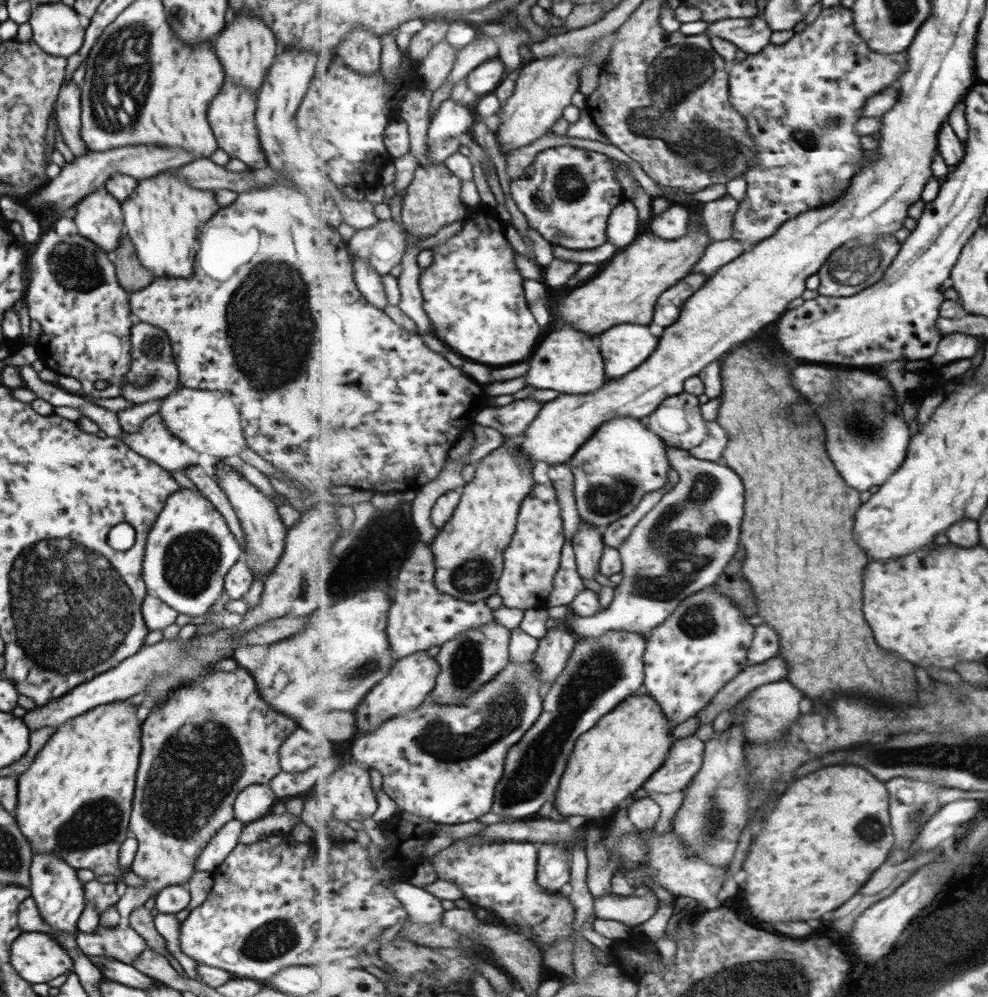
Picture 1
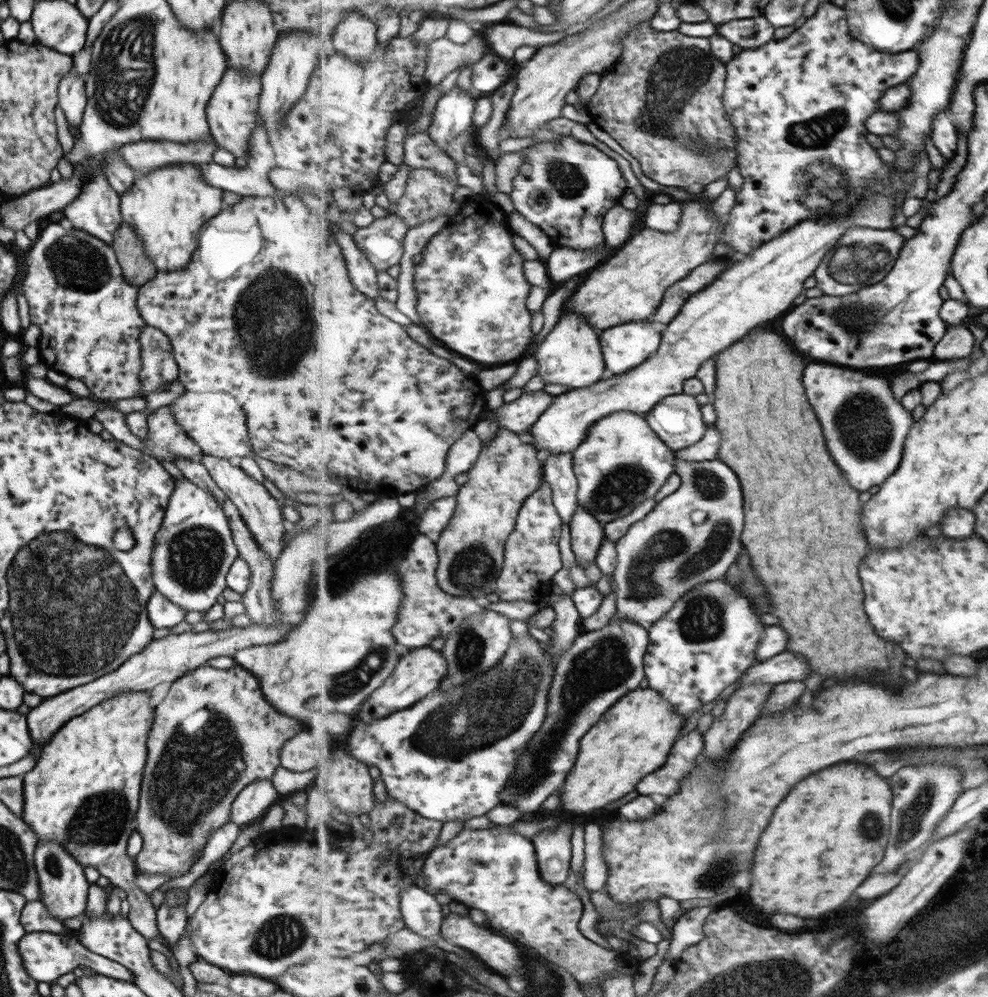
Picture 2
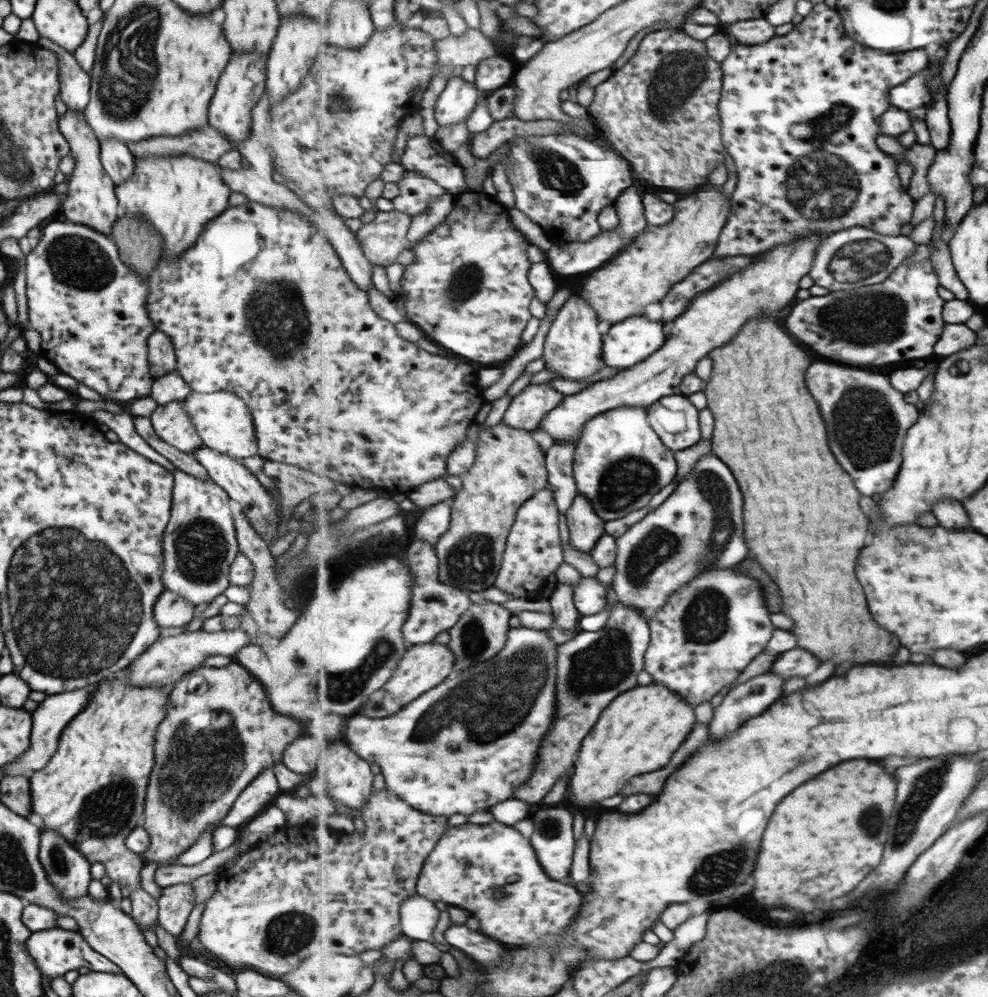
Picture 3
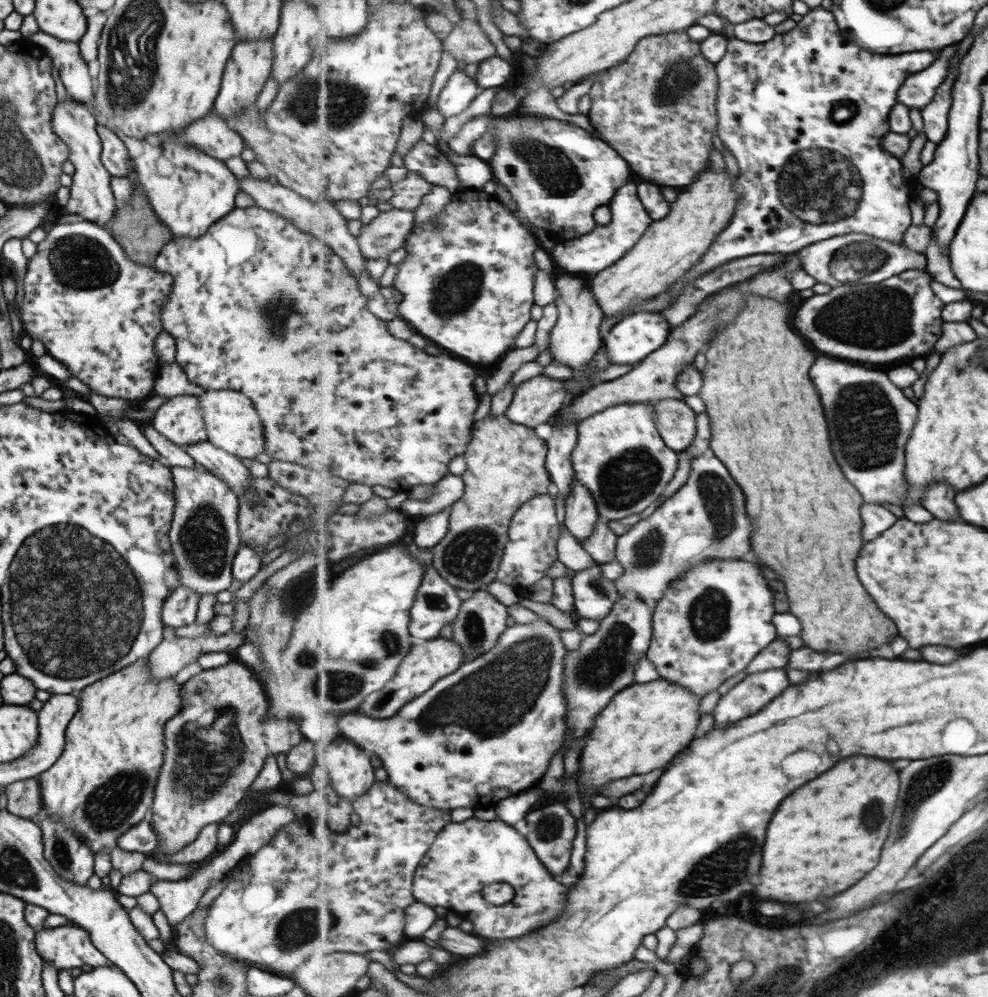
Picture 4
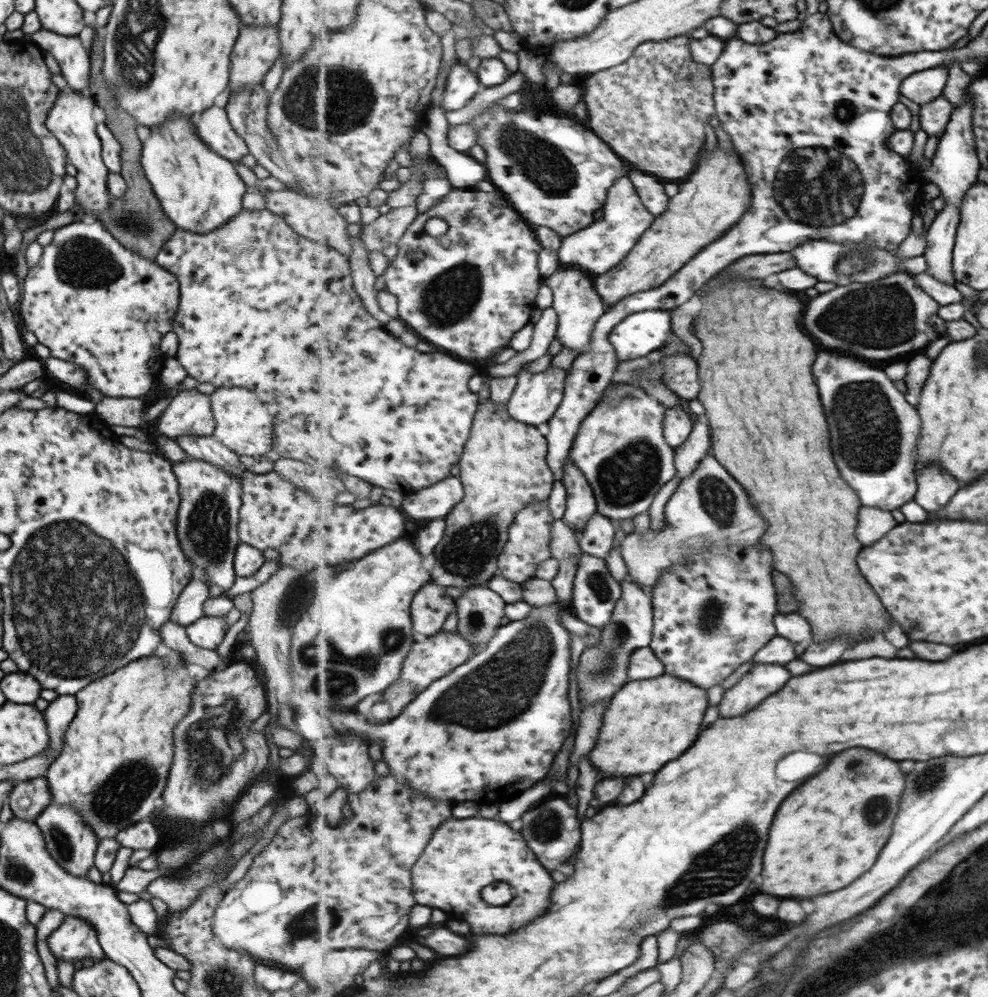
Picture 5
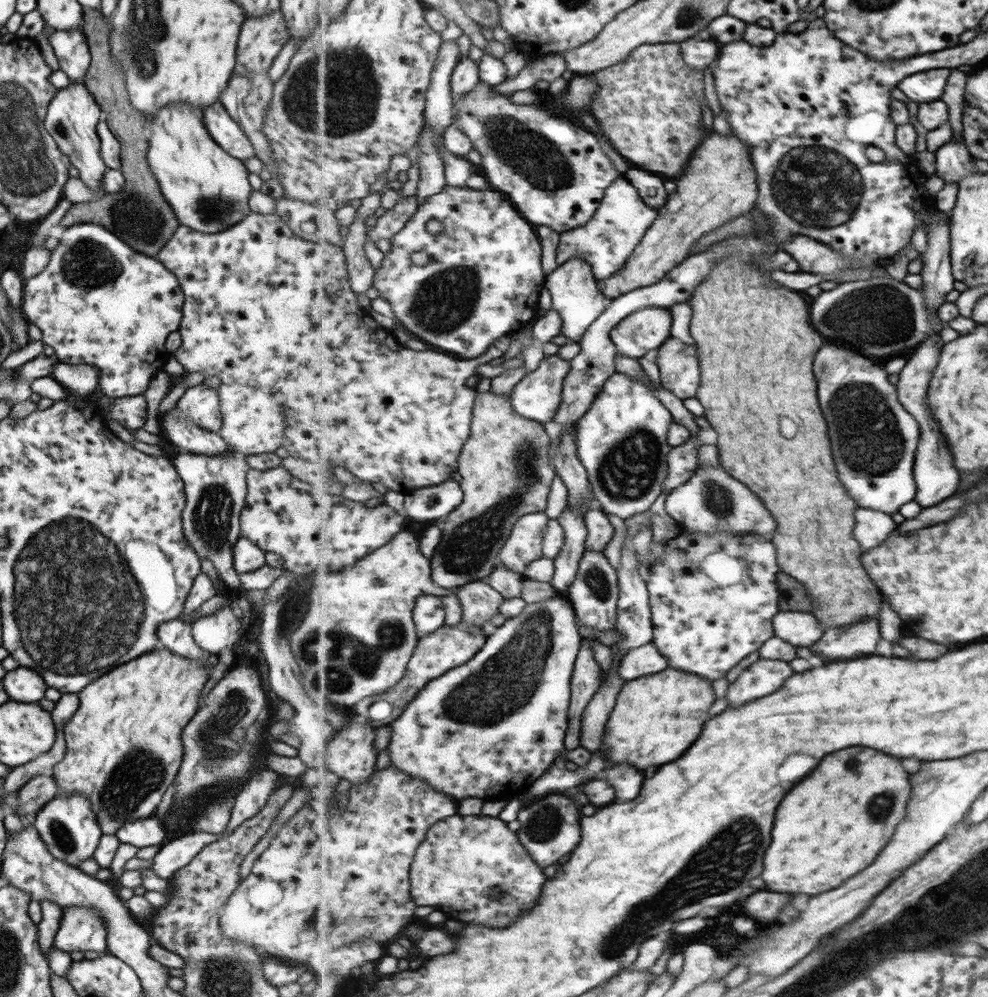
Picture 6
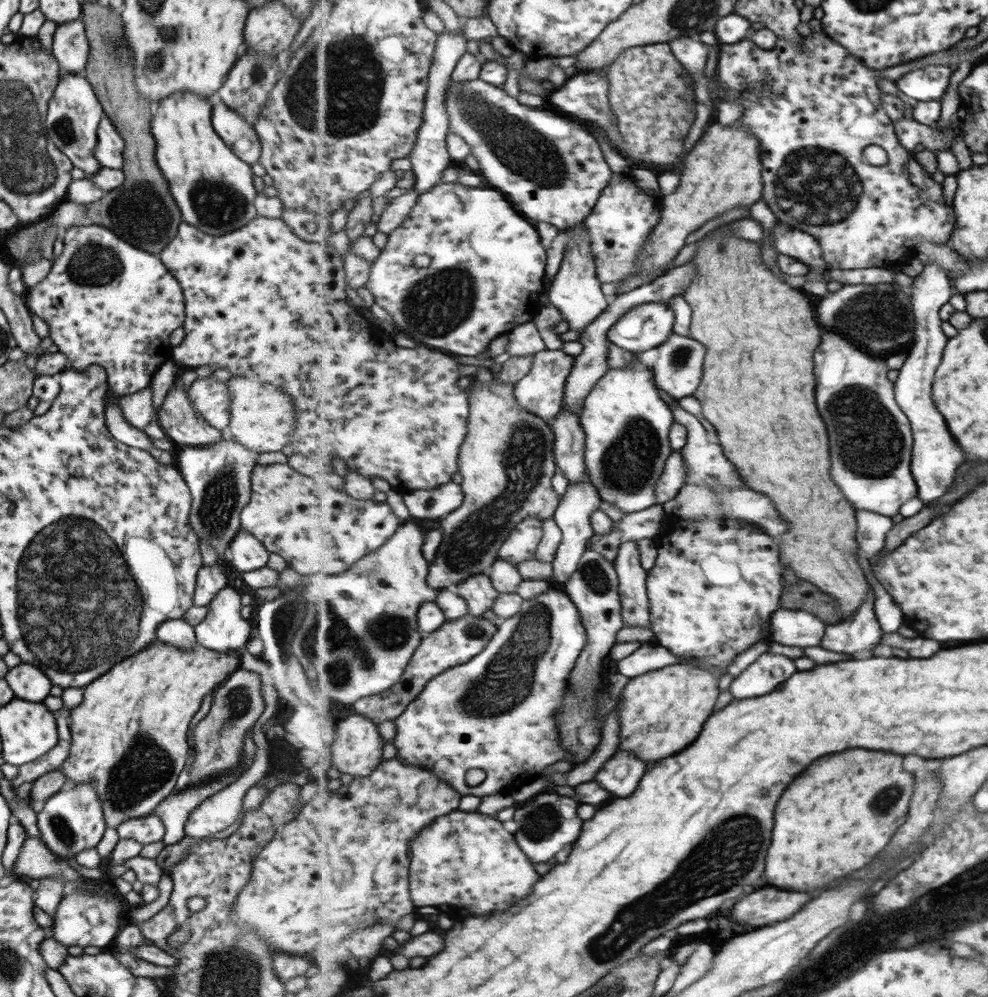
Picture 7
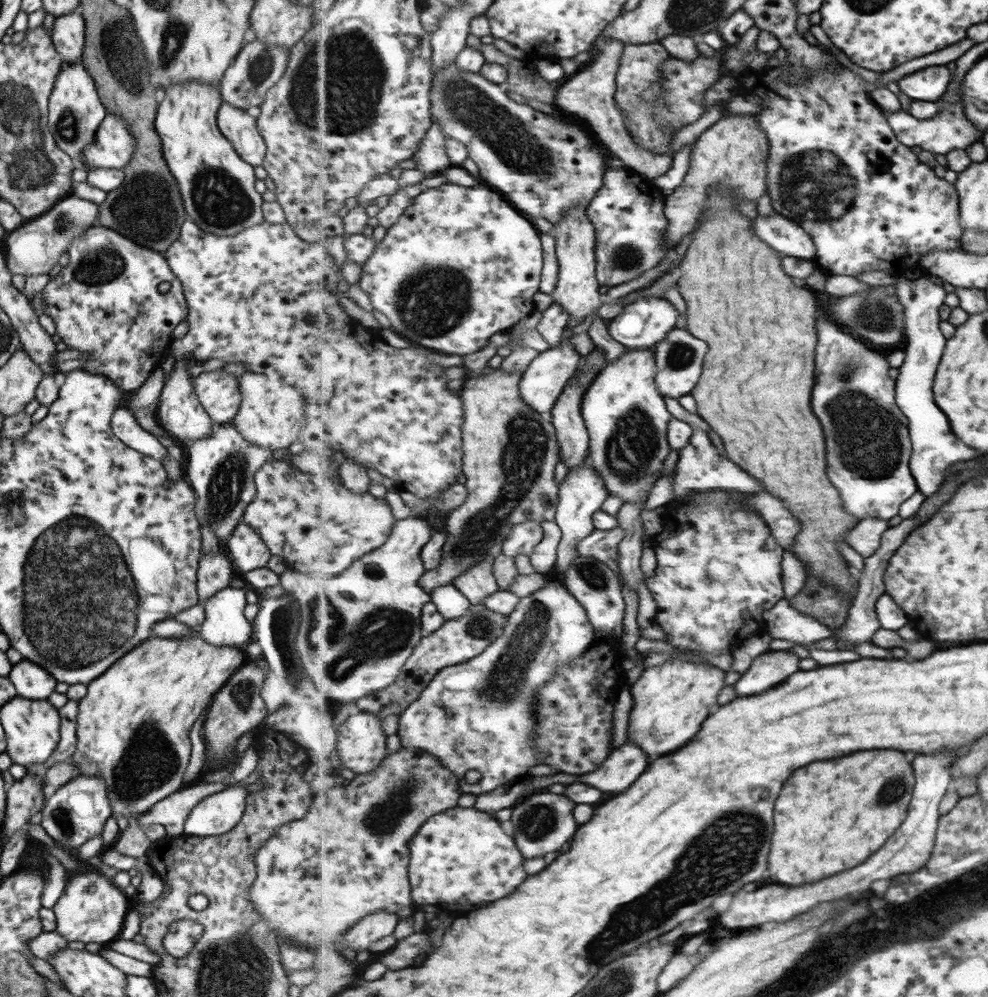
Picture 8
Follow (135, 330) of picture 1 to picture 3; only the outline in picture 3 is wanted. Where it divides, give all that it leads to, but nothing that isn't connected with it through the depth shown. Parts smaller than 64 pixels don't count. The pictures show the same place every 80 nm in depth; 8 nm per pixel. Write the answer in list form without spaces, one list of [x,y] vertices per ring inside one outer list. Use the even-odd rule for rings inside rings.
[[[160,331],[147,337],[147,362],[152,380],[175,369],[176,358],[170,339]]]

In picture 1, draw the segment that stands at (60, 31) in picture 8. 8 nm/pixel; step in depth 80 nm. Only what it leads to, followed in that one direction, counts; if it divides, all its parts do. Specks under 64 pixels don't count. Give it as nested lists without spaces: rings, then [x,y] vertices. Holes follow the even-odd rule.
[[[70,79],[67,84],[60,85],[56,95],[56,102],[54,103],[54,112],[60,136],[74,157],[88,152],[80,137],[79,94],[79,86],[73,84]]]

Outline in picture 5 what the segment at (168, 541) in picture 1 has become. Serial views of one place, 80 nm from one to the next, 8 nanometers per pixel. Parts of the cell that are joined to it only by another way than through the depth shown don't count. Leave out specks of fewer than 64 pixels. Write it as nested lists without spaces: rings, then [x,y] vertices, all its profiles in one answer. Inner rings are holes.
[[[193,458],[173,463],[172,473],[178,482],[179,493],[175,537],[181,554],[191,564],[191,579],[201,580],[207,586],[215,584],[225,591],[233,586],[236,578],[232,561],[234,550],[240,544],[236,529],[241,506],[240,477]]]

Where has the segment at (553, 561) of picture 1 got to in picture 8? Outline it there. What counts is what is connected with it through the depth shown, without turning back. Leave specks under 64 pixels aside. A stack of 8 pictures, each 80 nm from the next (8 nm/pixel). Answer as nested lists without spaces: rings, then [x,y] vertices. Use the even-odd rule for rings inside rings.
[[[528,520],[513,527],[512,535],[503,544],[500,552],[511,558],[519,556],[519,554],[531,557],[543,538],[544,528],[542,523]]]

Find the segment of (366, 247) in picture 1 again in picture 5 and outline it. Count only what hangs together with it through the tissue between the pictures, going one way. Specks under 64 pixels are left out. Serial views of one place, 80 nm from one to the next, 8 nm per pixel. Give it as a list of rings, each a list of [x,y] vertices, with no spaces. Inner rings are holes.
[[[418,206],[391,208],[373,224],[364,225],[362,239],[369,252],[381,251],[389,244],[398,244],[402,234],[419,216]]]

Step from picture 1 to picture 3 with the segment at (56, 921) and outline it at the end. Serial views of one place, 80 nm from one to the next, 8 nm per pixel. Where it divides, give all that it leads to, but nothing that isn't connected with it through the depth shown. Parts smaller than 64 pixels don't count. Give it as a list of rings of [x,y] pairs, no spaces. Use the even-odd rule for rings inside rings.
[[[40,829],[38,859],[64,901],[87,894],[90,862],[51,829]]]

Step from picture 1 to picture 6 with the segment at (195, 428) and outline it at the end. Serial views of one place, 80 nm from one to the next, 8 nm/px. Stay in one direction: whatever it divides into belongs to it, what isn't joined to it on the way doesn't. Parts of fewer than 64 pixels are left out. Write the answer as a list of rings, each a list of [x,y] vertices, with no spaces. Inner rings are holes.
[[[238,382],[221,383],[217,390],[222,414],[222,427],[217,433],[230,448],[249,455],[274,452],[280,447],[286,424],[281,405],[272,394],[261,391],[259,387]]]

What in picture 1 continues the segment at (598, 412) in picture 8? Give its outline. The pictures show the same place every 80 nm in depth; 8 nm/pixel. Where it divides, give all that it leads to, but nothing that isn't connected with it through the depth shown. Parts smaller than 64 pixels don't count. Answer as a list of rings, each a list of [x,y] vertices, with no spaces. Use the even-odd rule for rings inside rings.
[[[622,416],[611,419],[597,430],[595,435],[572,456],[569,466],[575,475],[575,496],[583,520],[603,530],[631,514],[645,495],[661,490],[668,482],[672,463],[668,457],[666,442],[642,419]]]

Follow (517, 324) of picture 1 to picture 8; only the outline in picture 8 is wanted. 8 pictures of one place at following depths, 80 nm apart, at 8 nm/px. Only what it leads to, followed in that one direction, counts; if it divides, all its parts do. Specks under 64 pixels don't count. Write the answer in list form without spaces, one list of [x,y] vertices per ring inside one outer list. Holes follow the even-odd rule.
[[[445,182],[439,187],[425,189],[421,195],[415,198],[413,205],[405,210],[397,224],[391,225],[387,229],[385,236],[377,243],[375,252],[366,263],[362,264],[362,275],[358,286],[370,297],[373,308],[390,320],[391,329],[397,335],[413,340],[416,346],[421,344],[424,348],[427,346],[427,348],[443,350],[445,354],[461,354],[461,356],[473,354],[473,352],[479,352],[481,347],[487,346],[489,338],[493,334],[497,334],[497,332],[510,333],[517,323],[537,310],[533,298],[540,291],[544,270],[542,235],[534,221],[521,210],[509,204],[509,200],[499,191],[489,190],[483,184],[467,187]]]

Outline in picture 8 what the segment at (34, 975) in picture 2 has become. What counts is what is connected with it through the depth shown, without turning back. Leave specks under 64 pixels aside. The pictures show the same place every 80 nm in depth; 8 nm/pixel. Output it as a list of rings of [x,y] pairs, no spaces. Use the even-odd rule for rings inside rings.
[[[90,867],[81,873],[72,874],[51,910],[56,918],[54,930],[67,942],[78,940],[102,946],[117,938],[124,916],[129,911],[126,896],[113,885],[112,879]]]

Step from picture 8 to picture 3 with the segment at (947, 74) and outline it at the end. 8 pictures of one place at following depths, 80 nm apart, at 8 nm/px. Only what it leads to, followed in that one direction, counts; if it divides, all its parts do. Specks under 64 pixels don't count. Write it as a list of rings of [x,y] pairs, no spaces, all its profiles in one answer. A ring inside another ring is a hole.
[[[935,68],[919,72],[904,84],[893,88],[892,106],[898,106],[903,110],[925,107],[929,97],[929,81],[937,75]]]

